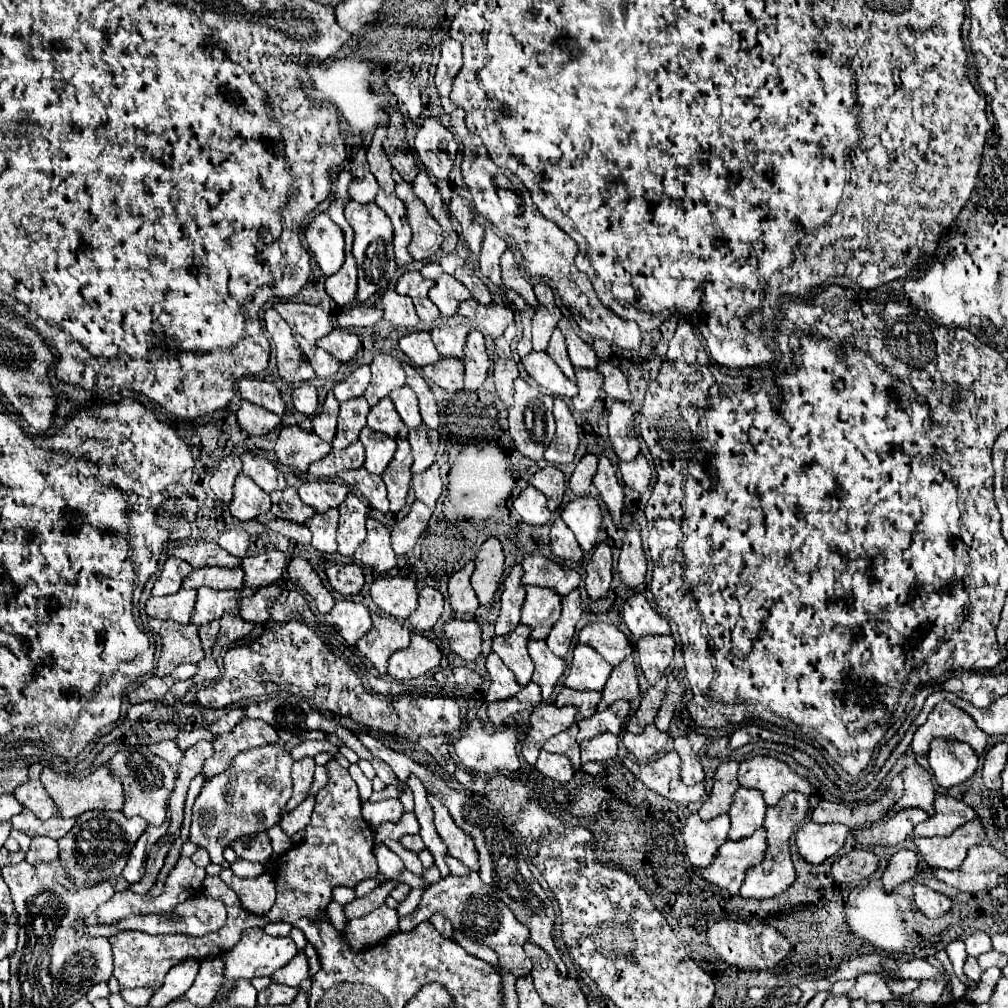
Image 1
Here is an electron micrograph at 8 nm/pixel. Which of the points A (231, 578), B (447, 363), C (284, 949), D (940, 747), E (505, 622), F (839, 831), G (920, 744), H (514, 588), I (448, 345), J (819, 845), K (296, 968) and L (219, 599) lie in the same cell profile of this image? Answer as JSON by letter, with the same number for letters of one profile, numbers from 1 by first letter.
{"A":1,"B":2,"C":3,"D":4,"E":5,"F":6,"G":7,"H":5,"I":8,"J":6,"K":9,"L":10}

